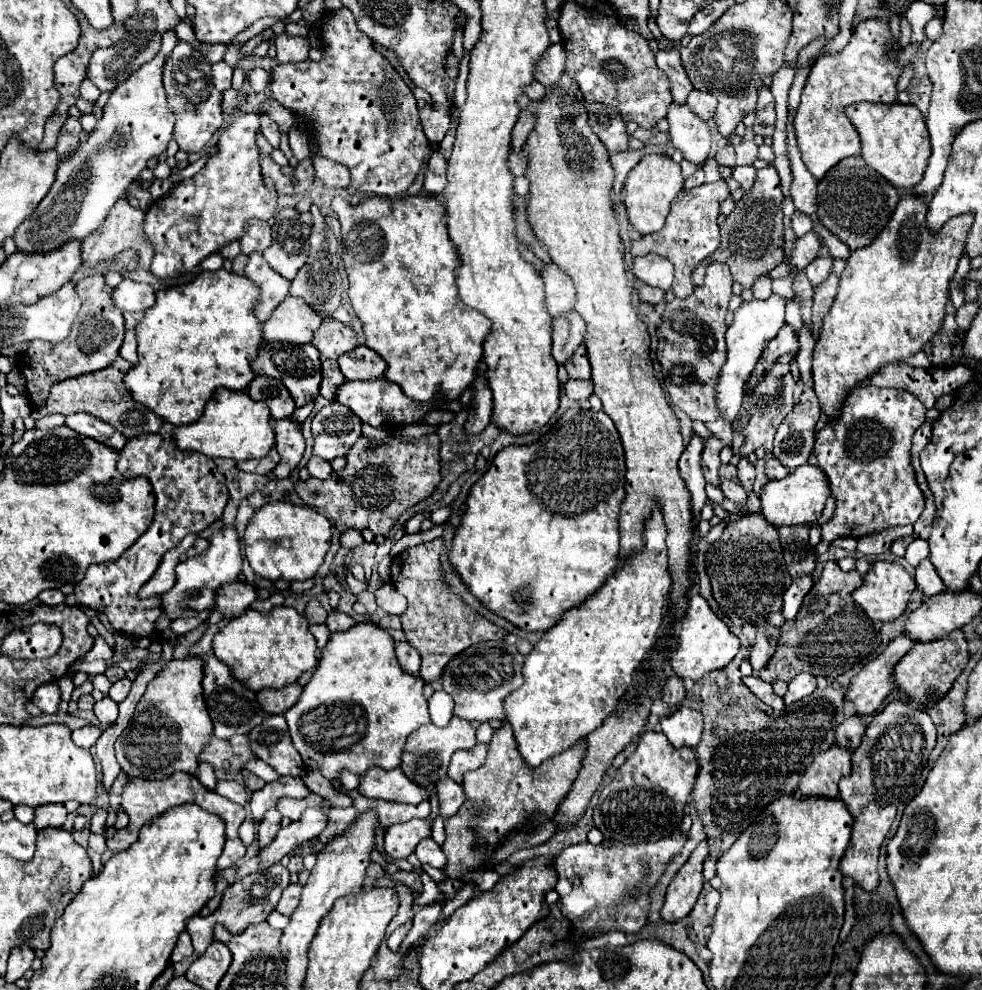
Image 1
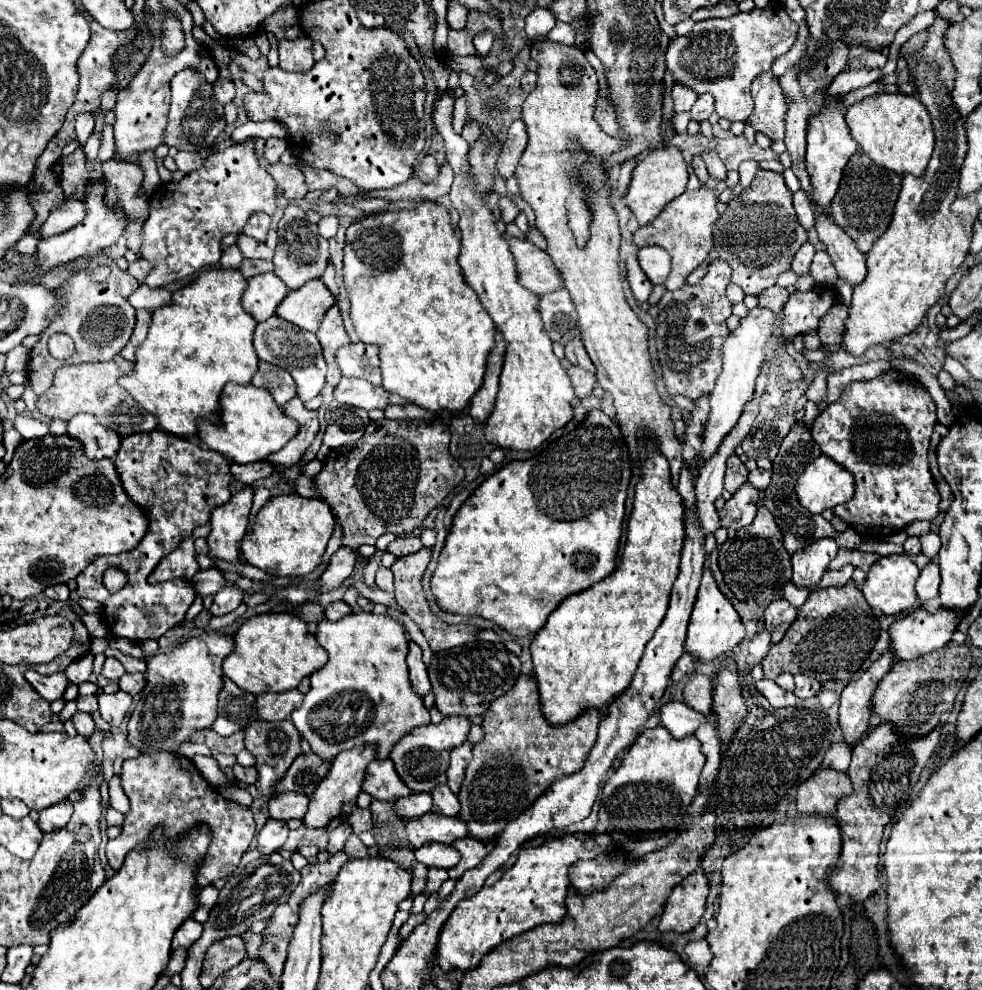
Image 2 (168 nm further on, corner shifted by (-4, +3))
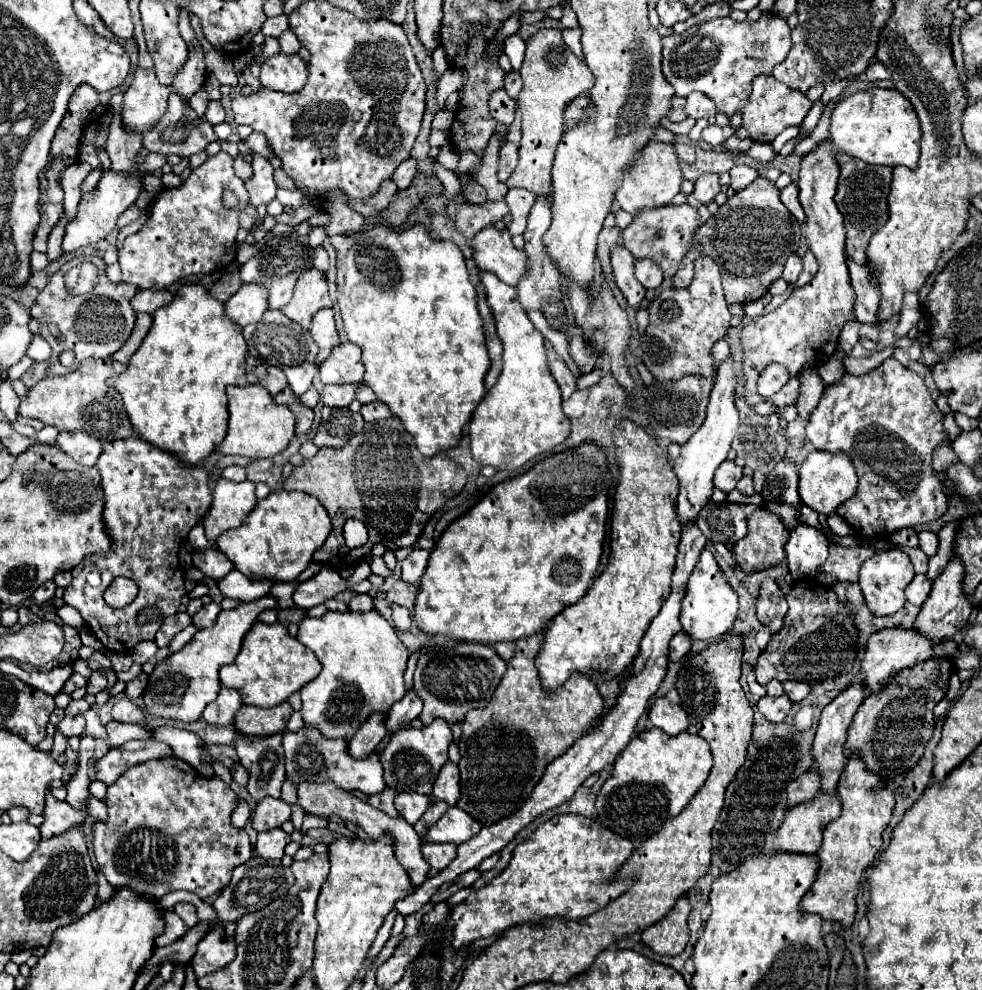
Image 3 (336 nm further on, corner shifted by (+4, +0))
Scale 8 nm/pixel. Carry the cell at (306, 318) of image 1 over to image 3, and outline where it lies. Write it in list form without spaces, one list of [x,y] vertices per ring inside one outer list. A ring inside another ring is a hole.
[[[310,268],[298,278],[294,296],[282,308],[282,312],[290,320],[298,322],[302,328],[310,328],[310,320],[320,308],[332,308],[332,300],[328,296],[328,282],[324,272]]]

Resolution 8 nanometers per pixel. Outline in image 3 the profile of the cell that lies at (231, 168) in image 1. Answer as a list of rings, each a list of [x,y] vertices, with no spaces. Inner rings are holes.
[[[220,152],[210,156],[202,166],[194,168],[192,174],[184,180],[180,188],[162,188],[158,198],[150,206],[150,216],[140,232],[128,236],[118,250],[118,264],[122,268],[122,280],[128,284],[136,284],[136,288],[168,288],[170,284],[190,276],[190,274],[210,274],[214,270],[224,270],[236,260],[236,232],[238,232],[238,216],[248,206],[248,192],[244,182],[236,178],[232,170],[232,156]],[[224,190],[232,190],[238,196],[238,206],[228,210],[222,204]]]

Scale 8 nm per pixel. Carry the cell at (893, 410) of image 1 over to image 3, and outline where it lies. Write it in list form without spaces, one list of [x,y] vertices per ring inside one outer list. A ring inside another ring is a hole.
[[[894,356],[886,358],[878,368],[870,370],[864,376],[846,374],[838,384],[832,384],[824,390],[806,426],[806,438],[814,444],[816,450],[844,450],[850,454],[860,484],[856,496],[840,504],[836,512],[852,526],[854,534],[874,540],[888,538],[896,530],[928,524],[932,520],[938,520],[946,512],[948,500],[942,492],[940,478],[932,468],[932,452],[942,442],[950,442],[942,418],[944,416],[932,400],[924,380],[910,368],[902,366]]]

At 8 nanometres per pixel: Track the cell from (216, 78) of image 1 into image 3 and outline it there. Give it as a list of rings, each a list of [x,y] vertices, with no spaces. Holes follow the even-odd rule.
[[[210,102],[204,118],[206,118],[206,122],[208,122],[208,124],[212,124],[212,126],[222,124],[222,122],[224,122],[224,118],[226,118],[222,104],[220,104],[220,102]]]

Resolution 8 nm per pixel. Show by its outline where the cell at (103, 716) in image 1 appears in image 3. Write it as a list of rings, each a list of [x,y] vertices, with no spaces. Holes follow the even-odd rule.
[[[110,722],[108,726],[108,738],[112,746],[120,746],[128,740],[150,740],[153,735],[136,724],[122,724],[122,722]]]

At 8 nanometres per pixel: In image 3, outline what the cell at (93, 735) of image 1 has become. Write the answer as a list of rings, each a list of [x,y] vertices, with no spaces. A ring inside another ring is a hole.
[[[64,716],[62,722],[56,726],[66,738],[82,736],[84,734],[84,716]]]

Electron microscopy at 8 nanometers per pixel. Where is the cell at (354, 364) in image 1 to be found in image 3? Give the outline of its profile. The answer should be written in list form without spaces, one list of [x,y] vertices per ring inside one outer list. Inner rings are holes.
[[[342,342],[332,348],[332,354],[320,364],[320,378],[324,384],[358,384],[364,378],[364,364],[360,360],[362,350],[352,342]]]

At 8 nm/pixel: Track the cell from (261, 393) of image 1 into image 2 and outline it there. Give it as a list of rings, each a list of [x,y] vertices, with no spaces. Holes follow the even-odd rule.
[[[264,361],[260,363],[256,375],[252,377],[252,385],[268,389],[280,407],[284,407],[292,397],[296,397],[296,383],[290,377],[290,373]]]

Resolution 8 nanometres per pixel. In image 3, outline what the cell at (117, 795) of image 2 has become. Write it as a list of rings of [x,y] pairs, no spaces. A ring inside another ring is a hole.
[[[130,740],[124,746],[110,748],[110,752],[96,762],[96,780],[102,780],[106,786],[114,784],[130,766],[144,764],[154,758],[172,756],[172,748],[166,742],[150,740]]]

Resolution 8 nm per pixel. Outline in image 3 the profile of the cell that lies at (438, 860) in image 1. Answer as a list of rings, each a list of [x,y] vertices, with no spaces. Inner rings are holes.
[[[422,844],[422,854],[432,868],[442,870],[456,858],[456,846],[454,844]]]

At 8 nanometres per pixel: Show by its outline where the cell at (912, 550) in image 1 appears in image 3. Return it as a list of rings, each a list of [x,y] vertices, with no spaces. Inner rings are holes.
[[[922,530],[918,534],[920,538],[920,548],[928,554],[928,556],[934,556],[936,550],[938,550],[938,536],[934,532],[928,532],[928,530]]]

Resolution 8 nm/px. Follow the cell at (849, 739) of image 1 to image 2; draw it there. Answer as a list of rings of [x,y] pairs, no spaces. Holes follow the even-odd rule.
[[[846,741],[832,743],[830,749],[824,755],[822,767],[832,767],[832,769],[838,769],[838,771],[848,771],[850,757],[852,757],[852,747]]]

